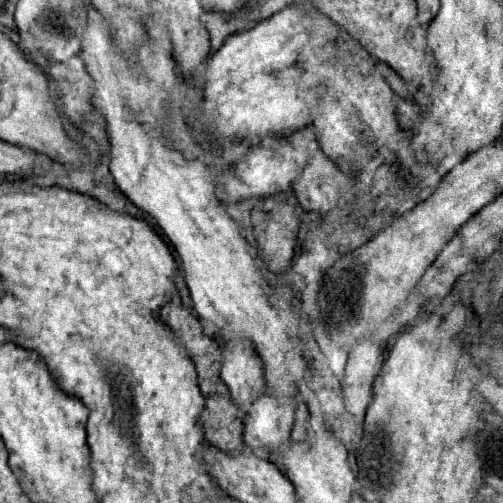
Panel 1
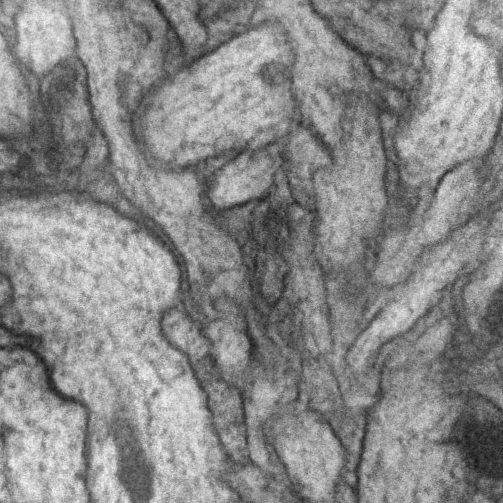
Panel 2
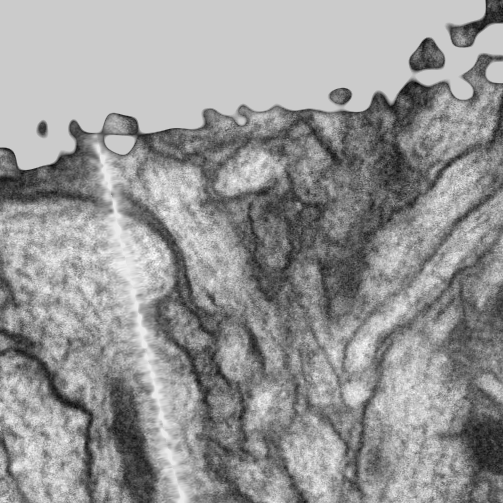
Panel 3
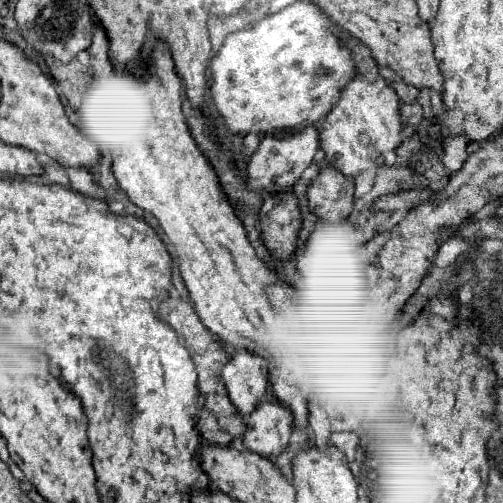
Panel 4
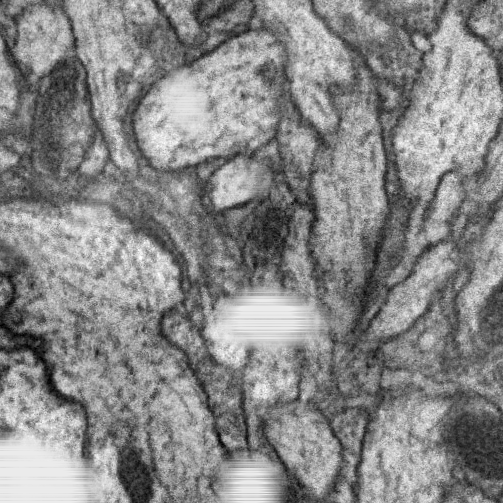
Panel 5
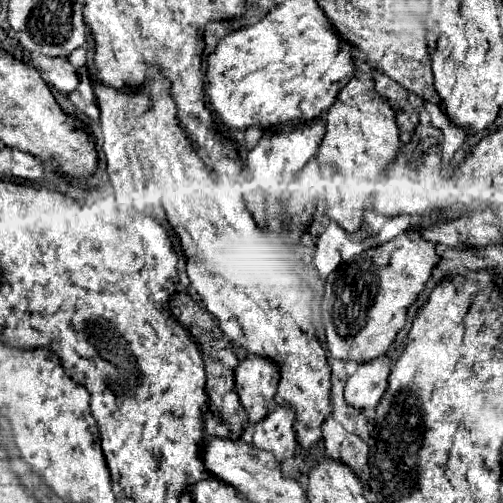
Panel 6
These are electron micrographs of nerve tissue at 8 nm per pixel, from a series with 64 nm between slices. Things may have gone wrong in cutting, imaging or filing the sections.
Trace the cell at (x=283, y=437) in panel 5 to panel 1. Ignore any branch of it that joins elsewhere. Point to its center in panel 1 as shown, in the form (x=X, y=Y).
(x=317, y=467)

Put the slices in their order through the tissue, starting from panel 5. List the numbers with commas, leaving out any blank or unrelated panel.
5, 2, 3, 1, 4, 6

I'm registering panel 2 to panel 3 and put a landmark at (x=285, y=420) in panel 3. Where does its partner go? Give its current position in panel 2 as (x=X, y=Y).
(x=286, y=426)

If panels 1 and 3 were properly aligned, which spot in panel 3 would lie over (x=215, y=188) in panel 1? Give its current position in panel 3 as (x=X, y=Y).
(x=214, y=182)

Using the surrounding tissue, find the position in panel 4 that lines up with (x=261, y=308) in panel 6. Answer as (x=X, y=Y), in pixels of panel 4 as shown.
(x=252, y=308)

